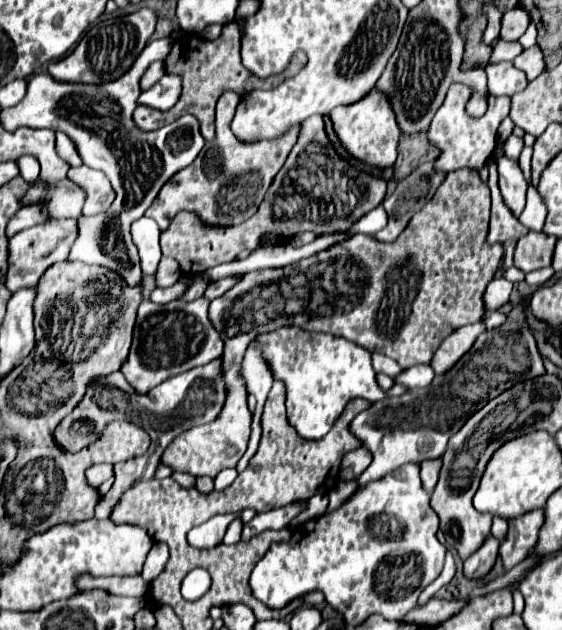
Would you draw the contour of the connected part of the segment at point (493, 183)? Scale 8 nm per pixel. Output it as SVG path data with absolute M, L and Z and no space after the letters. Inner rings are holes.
M501 144L495 154L495 159L489 168L489 177L487 185L491 190L491 198L493 198L493 206L491 206L491 224L489 224L489 244L497 244L497 242L507 242L507 240L517 240L521 236L525 236L529 230L523 228L523 224L519 224L519 220L511 214L511 210L505 206L503 196L498 186L498 171L496 159L504 155L504 144Z

